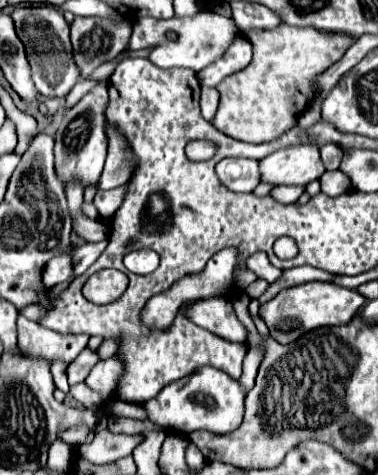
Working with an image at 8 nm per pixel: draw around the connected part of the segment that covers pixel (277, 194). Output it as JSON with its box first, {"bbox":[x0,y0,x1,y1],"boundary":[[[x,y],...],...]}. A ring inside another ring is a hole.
{"bbox":[268,187,304,205],"boundary":[[[274,187],[268,195],[274,201],[280,201],[280,203],[288,205],[288,203],[294,203],[302,193],[304,193],[304,187]]]}

